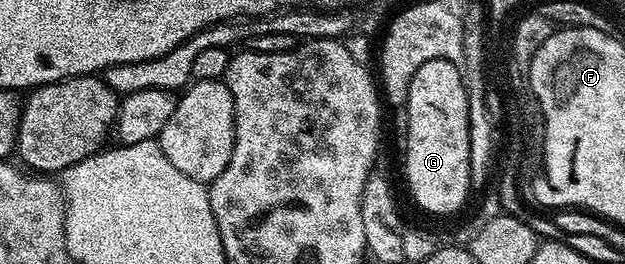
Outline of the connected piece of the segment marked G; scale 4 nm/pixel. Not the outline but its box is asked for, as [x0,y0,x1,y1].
[404,59,472,213]

